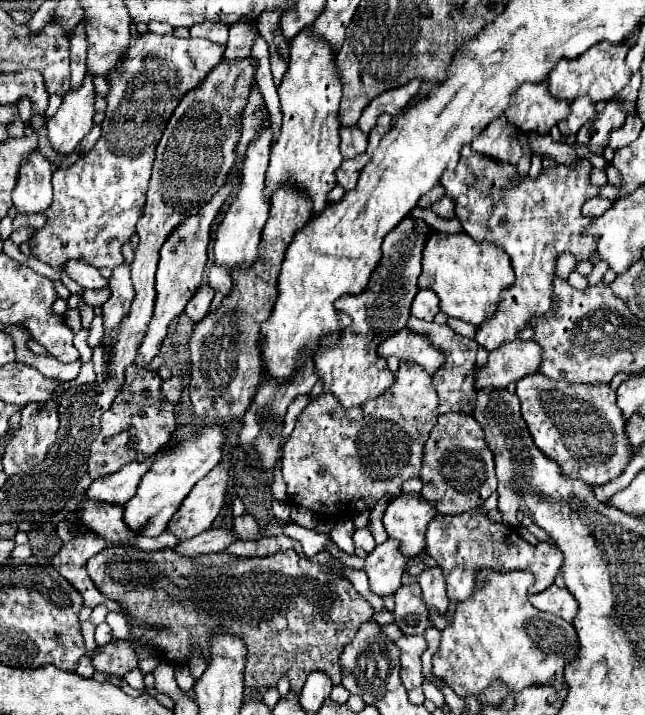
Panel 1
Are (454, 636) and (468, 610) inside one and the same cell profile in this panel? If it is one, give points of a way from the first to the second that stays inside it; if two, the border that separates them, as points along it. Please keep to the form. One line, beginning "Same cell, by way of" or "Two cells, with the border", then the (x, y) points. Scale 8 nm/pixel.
Same cell, by way of (460, 617)

